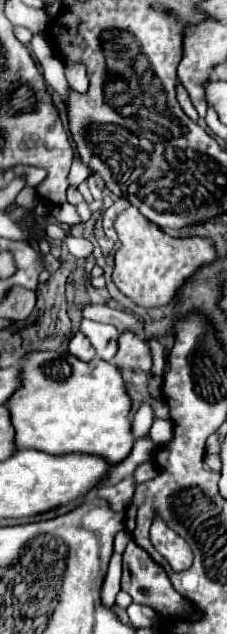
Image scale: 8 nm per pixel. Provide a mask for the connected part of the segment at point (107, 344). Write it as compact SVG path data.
M83 319L79 331L91 341L91 345L95 347L99 359L113 361L115 351L117 351L117 337L119 337L119 331L115 327Z

